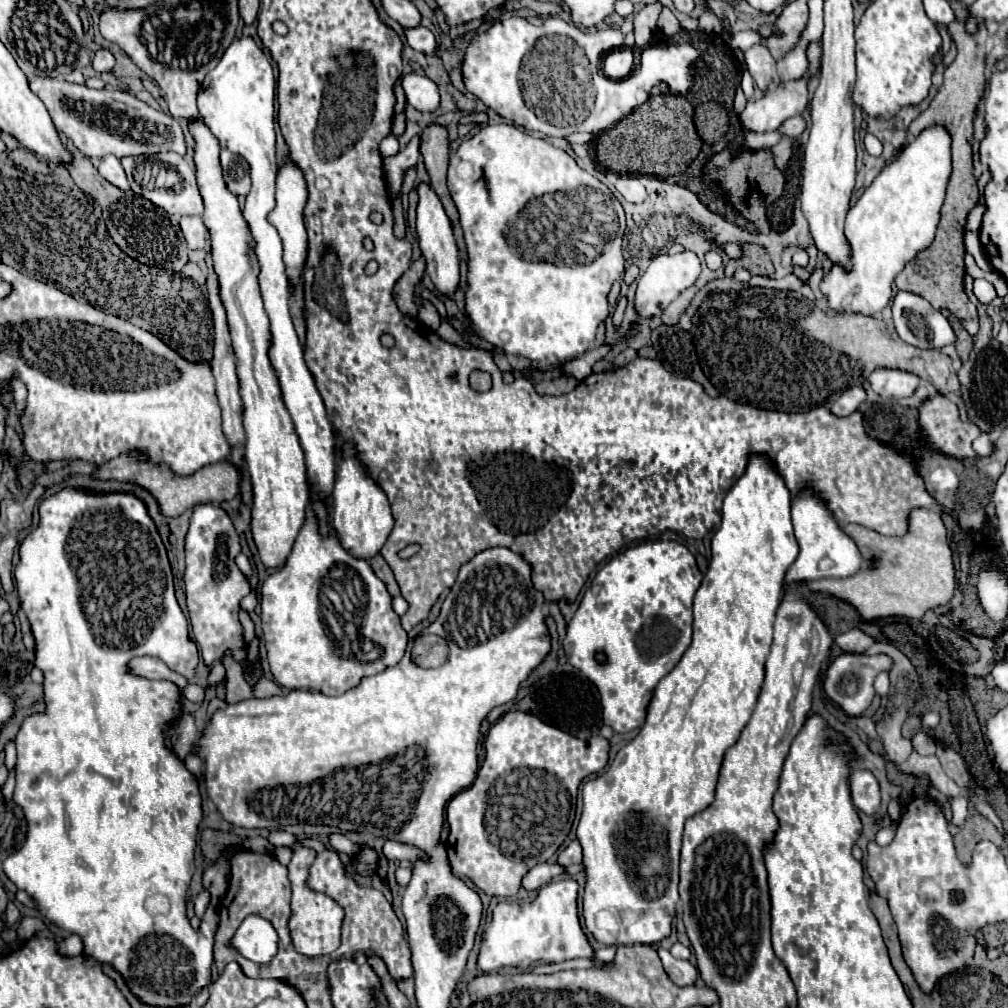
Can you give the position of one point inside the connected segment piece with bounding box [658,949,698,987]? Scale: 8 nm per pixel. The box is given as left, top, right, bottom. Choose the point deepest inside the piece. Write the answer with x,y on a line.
683,973

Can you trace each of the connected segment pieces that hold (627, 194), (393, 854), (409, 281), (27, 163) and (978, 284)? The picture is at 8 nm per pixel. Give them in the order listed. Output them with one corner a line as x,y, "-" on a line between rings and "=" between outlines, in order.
620,175
618,181
616,181
616,189
630,203
642,203
646,199
646,189
644,189
644,183
642,183
642,177
=
386,841
384,843
384,855
388,859
408,859
410,863
416,863
416,861
428,861
428,855
424,855
424,851
420,851
418,847
412,847
408,843
400,843
400,841
=
422,259
410,263
408,271
404,271
404,275
396,281
396,287
392,289
392,295
396,299
396,305
400,307
400,313
408,315
408,317
416,317
418,309
414,305
414,285
420,281
424,273
424,263
=
18,147
18,149
8,151
8,157
10,157
16,165
20,165
20,167
24,167
24,169
28,169
28,171
44,173
44,175
50,175
50,173
52,173
50,165
44,163
44,161
40,161
40,159
36,159
36,155
32,155
32,151
28,151
26,147
=
974,279
973,292
982,305
988,305
992,299
996,299
996,289
986,279

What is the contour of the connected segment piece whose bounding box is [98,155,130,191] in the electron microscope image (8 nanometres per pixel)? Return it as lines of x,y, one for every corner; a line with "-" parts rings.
114,155
104,157
104,159
100,161
100,165
98,165
98,173
100,173
106,181
110,181
112,185
120,187
122,191
128,191
128,189
130,189
130,183
128,179
126,179
125,171
122,169
118,157
114,157

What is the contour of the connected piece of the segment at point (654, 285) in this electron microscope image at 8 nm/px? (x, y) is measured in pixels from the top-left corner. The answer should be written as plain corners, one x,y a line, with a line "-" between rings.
682,251
676,255
658,255
652,259
650,267
646,269
646,273
642,275
642,279
638,281
638,289
636,289
636,309
640,317
650,317
650,315
660,315
662,309
672,303
682,291
686,291
688,287
692,287
696,283
696,279
700,277
702,265
700,259
694,251

